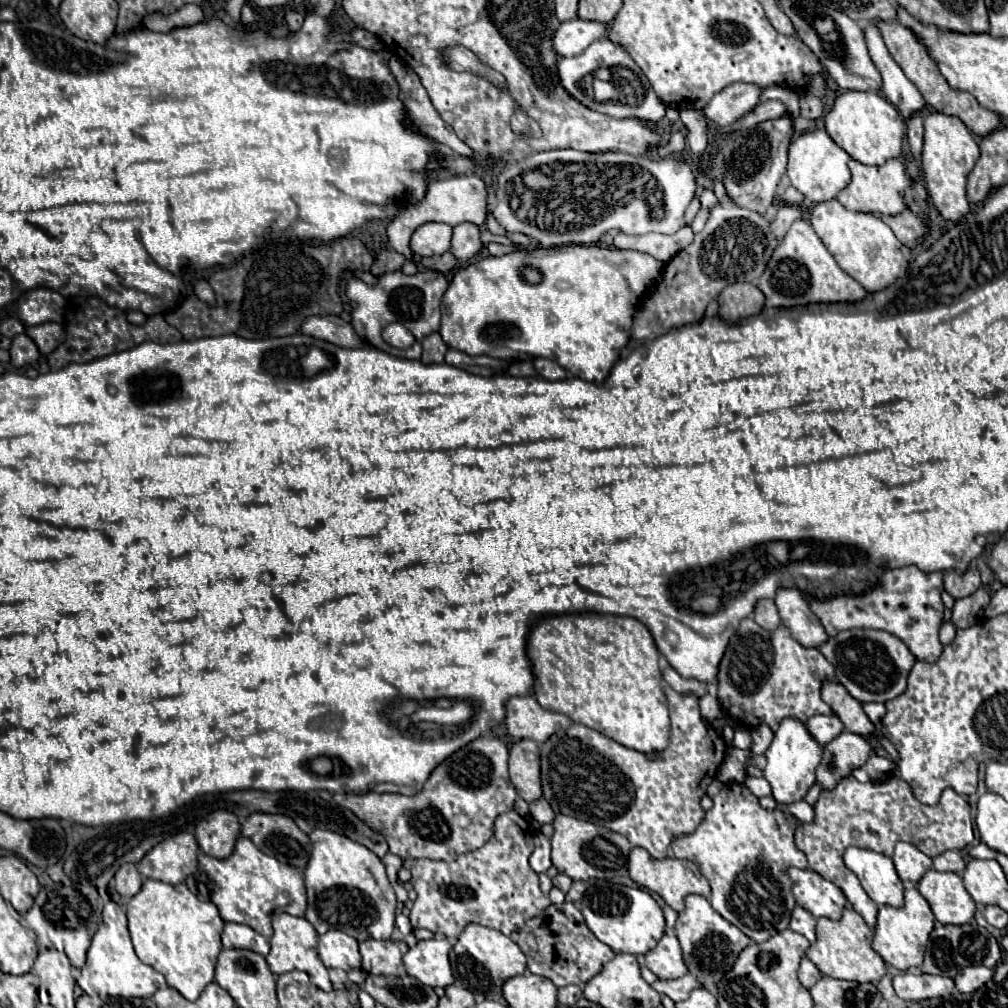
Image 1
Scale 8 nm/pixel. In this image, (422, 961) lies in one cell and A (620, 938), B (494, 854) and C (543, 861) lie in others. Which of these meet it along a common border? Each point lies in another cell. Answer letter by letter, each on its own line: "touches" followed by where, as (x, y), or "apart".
A: apart
B: touches (445, 938)
C: apart

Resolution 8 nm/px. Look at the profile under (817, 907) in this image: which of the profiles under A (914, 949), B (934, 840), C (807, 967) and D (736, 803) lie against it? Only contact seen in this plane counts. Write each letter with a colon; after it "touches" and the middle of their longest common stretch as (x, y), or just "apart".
A: apart
B: touches (832, 883)
C: apart
D: touches (791, 881)

